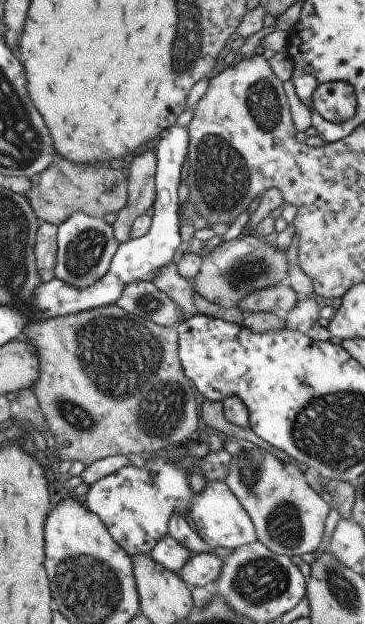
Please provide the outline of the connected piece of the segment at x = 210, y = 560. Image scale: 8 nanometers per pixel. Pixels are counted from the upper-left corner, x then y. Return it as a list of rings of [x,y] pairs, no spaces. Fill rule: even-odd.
[[[213,553],[194,555],[181,570],[180,576],[194,586],[210,588],[219,577],[221,558]]]

